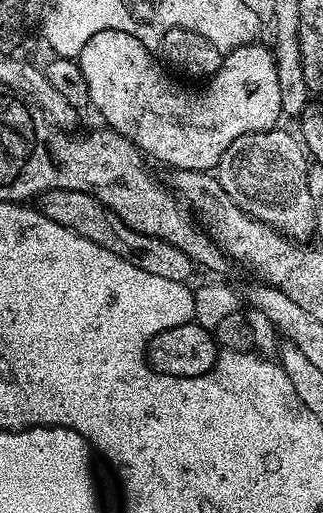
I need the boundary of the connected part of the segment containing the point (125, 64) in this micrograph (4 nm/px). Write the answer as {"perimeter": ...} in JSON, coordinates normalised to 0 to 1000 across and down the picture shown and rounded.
{"perimeter":[[[319,58],[300,64],[276,78],[276,86],[263,86],[263,94],[251,94],[238,119],[251,140],[263,140],[263,158],[276,162],[282,207],[307,212],[310,226],[331,236],[322,240],[341,251],[396,269],[446,302],[508,316],[517,327],[653,335],[675,326],[697,288],[709,288],[728,269],[743,269],[749,261],[848,253],[867,244],[876,212],[851,109],[830,92],[824,97],[802,88],[749,88],[712,99],[675,140],[638,154],[632,168],[641,170],[616,177],[551,168],[526,142],[492,144],[498,121],[471,92],[437,86],[437,78],[399,62]]]}

